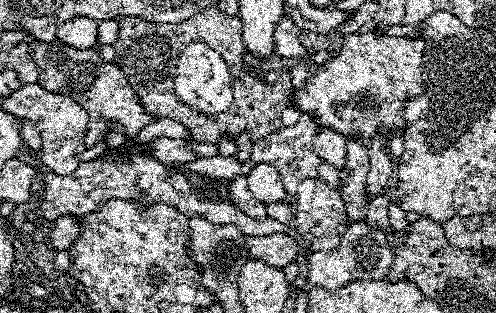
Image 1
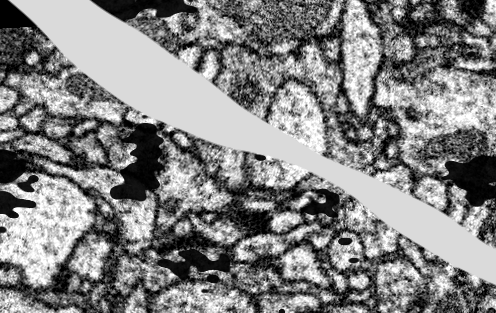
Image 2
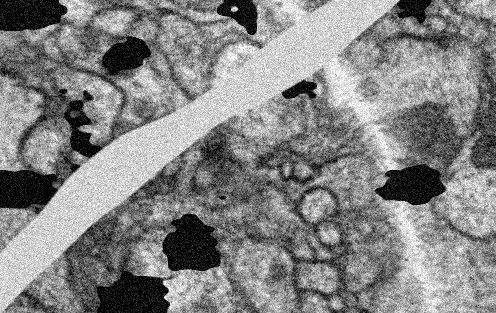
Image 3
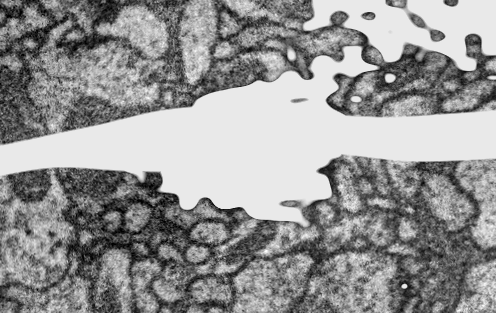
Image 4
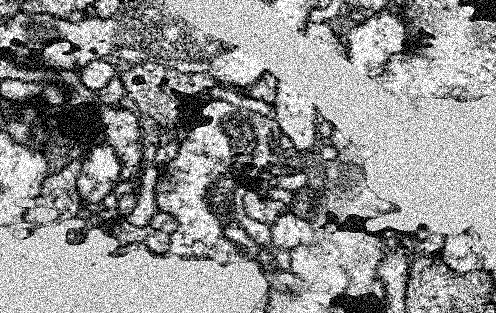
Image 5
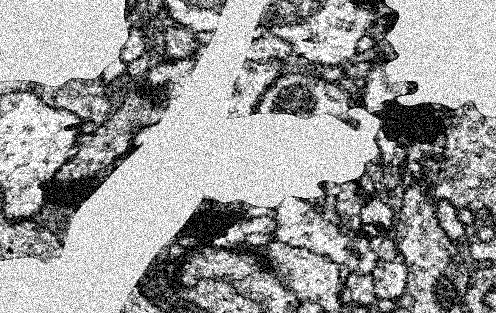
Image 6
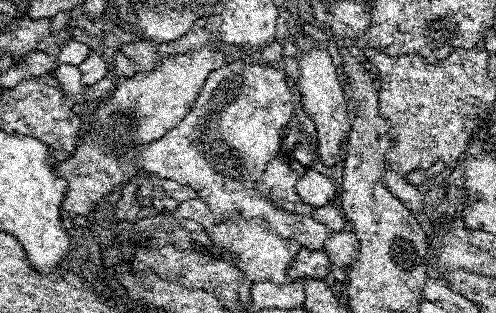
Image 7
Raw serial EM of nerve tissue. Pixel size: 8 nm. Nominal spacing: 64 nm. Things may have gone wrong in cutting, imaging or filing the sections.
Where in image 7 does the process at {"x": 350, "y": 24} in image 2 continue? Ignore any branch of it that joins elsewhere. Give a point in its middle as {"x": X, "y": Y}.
{"x": 322, "y": 91}

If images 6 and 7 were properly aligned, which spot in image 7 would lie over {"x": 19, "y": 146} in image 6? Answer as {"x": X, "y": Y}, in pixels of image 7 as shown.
{"x": 1, "y": 183}

